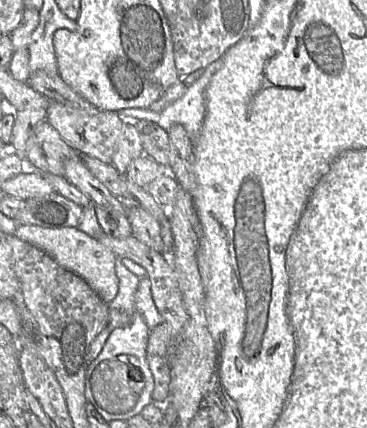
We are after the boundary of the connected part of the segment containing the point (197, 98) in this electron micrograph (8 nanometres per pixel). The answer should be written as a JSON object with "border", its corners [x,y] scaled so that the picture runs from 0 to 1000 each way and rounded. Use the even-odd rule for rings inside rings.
{"border":[[[608,136],[569,150],[550,178],[512,201],[507,217],[436,262],[409,255],[351,252],[316,264],[338,283],[381,280],[425,287],[458,306],[471,292],[496,292],[526,339],[534,334],[559,271],[559,213],[580,175],[605,157]]]}

